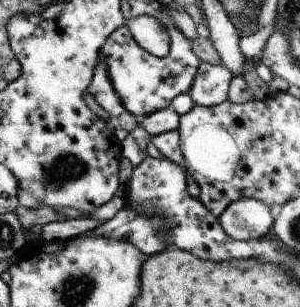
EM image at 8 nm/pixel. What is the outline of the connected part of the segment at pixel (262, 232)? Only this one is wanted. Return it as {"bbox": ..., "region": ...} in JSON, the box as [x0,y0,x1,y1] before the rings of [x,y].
{"bbox":[218,198,275,240],"region":[[[243,198],[230,204],[218,218],[223,229],[236,240],[266,237],[275,223],[270,207],[257,198]]]}

